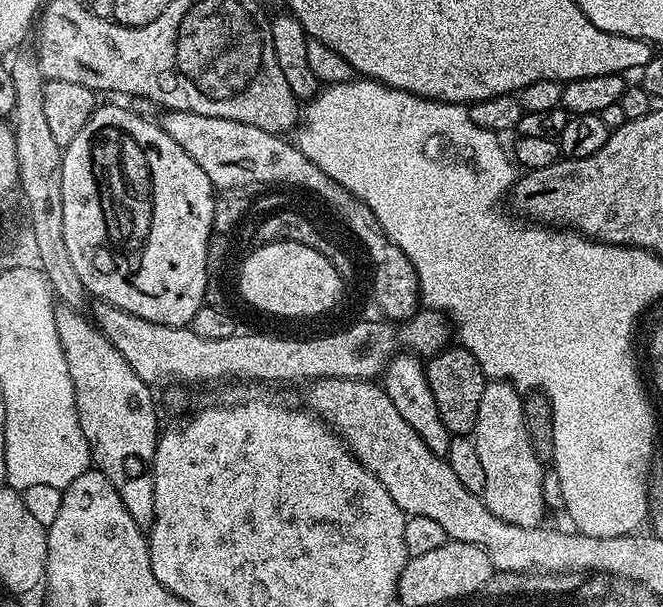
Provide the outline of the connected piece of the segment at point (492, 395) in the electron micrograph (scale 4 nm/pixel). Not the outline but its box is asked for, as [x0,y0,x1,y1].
[474,378,546,528]

